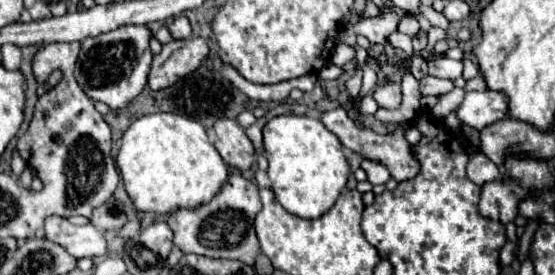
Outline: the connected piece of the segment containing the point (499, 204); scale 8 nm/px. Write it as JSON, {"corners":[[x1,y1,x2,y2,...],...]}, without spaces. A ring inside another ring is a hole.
{"corners":[[502,179,490,181,482,185,482,195,478,203,480,215,492,221,510,223,518,215,518,203,526,197,526,189,522,189,516,181,504,183]]}

